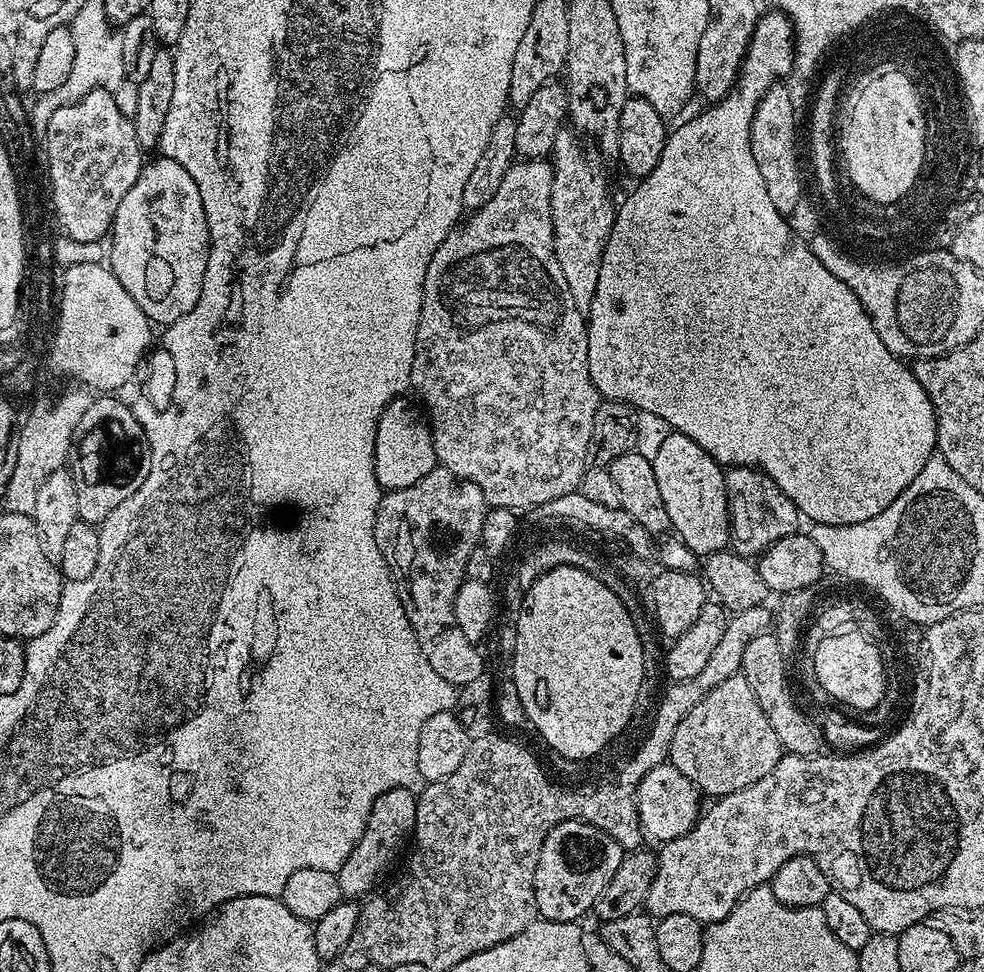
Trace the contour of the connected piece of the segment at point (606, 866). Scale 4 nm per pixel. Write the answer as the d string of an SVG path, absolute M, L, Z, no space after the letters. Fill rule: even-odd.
M567 820L548 831L534 874L537 913L545 920L579 921L595 909L626 857L610 834L581 820Z

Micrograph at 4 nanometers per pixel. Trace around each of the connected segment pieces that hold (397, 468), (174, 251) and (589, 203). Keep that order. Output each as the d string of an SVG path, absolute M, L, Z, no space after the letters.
M408 398L392 400L384 411L376 431L376 477L381 489L384 490L414 486L418 482L422 482L422 478L426 478L426 474L437 471L438 468L434 452L434 442L432 441L432 429L426 423L421 409L411 399L409 400Z
M157 158L153 164L152 161L145 163L140 170L138 182L130 188L126 198L122 198L122 206L118 208L118 214L112 223L111 240L112 261L110 261L110 267L112 273L116 275L118 282L122 282L122 286L126 286L126 294L130 294L130 298L134 298L134 302L138 302L138 306L142 306L142 310L147 314L153 325L167 326L173 324L178 322L178 318L182 318L186 314L190 314L190 310L194 310L194 306L202 294L204 275L208 269L208 255L212 252L212 243L210 242L210 230L206 222L206 210L202 206L202 194L198 194L198 186L195 184L194 178L190 178L190 174L186 174L186 170L182 170L182 166L178 166L178 162Z
M562 130L551 153L550 210L554 222L554 250L558 266L562 266L562 278L566 278L568 296L574 298L574 306L578 306L580 312L587 314L598 290L598 270L612 223L616 221L616 208L608 198L608 184L603 174L588 161L575 138L571 131Z

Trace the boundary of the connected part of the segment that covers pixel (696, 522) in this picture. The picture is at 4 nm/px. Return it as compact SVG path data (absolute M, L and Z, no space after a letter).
M674 431L651 462L666 514L670 514L671 531L697 558L725 551L732 539L725 469L716 463L714 457L708 456L694 438L686 438L686 434Z

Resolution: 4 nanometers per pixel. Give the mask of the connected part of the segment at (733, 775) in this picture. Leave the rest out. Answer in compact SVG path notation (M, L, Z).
M737 674L726 678L726 682L722 682L713 692L706 694L706 698L702 702L698 702L698 706L694 706L694 710L690 710L690 714L686 714L682 718L682 722L678 722L678 730L674 730L674 738L668 754L671 764L682 774L686 774L686 778L690 778L690 782L694 782L705 797L719 798L721 796L729 796L731 792L741 792L746 786L766 778L766 774L770 774L774 770L774 766L778 766L780 757L785 755L785 751L778 742L778 734L774 734L774 726L770 726L770 718L766 718L762 706L758 706L758 698L754 698L754 690L750 690L750 682L746 682L743 674Z

